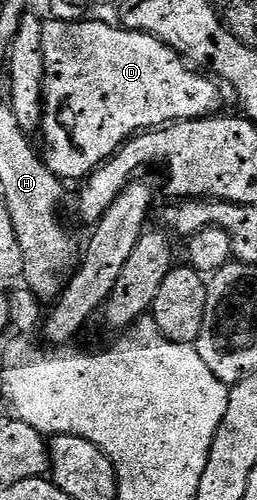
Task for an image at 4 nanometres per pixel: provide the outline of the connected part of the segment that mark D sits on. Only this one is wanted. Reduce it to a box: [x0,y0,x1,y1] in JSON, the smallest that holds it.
[43,18,225,182]

